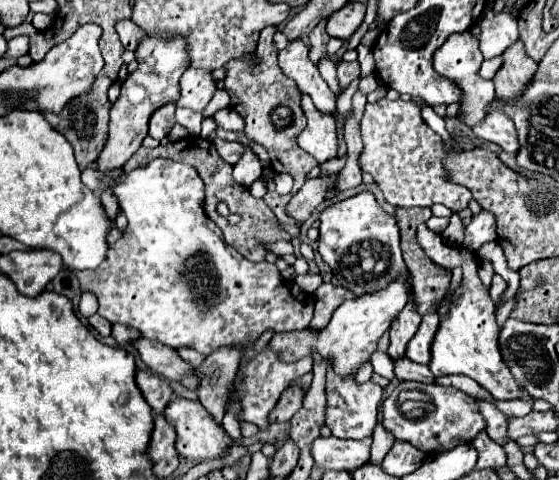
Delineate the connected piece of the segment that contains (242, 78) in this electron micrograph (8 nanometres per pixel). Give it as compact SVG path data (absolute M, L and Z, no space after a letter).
M265 28L261 32L259 38L259 46L257 46L257 56L259 63L255 63L251 58L243 58L243 60L230 60L227 62L227 78L225 78L225 90L231 94L231 106L245 116L245 132L251 140L263 144L269 152L271 158L271 166L275 168L275 172L287 172L293 176L294 185L292 191L288 195L278 195L272 193L270 200L267 200L267 206L273 210L273 214L287 224L295 224L295 220L291 220L285 214L285 206L297 192L303 182L305 176L319 164L313 156L309 156L305 150L301 150L297 146L297 136L301 134L301 130L305 128L305 114L301 112L301 92L297 88L297 84L287 78L279 64L277 64L277 54L279 50L275 48L273 36L275 36L277 28Z

